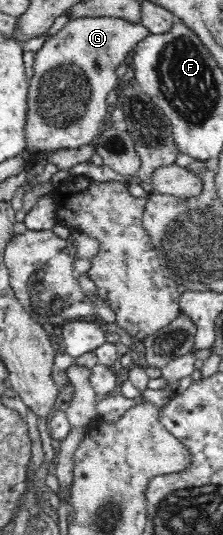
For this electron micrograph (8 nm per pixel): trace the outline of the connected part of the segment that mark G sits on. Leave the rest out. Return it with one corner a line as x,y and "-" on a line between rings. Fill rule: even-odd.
81,18
69,21
55,36
46,40
35,56
35,75
29,81
27,96
27,150
21,154
30,164
51,151
77,149
94,143
107,122
111,108
106,104
109,92
118,83
117,69
125,65
129,54
150,36
147,28
121,18

